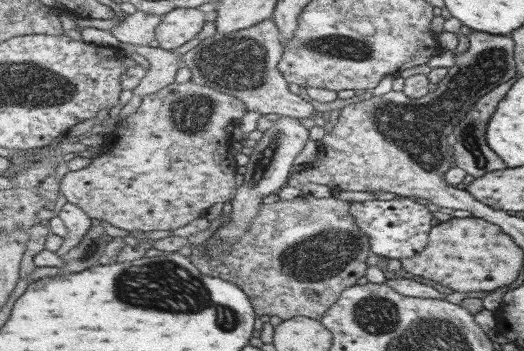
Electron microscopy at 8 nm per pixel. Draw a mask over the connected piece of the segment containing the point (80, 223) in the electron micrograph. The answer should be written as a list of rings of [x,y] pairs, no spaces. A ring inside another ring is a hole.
[[[70,202],[62,207],[58,217],[68,228],[68,234],[63,238],[64,243],[57,251],[58,256],[64,258],[72,250],[72,247],[82,242],[82,238],[88,234],[88,230],[92,228],[92,218],[80,206]]]

